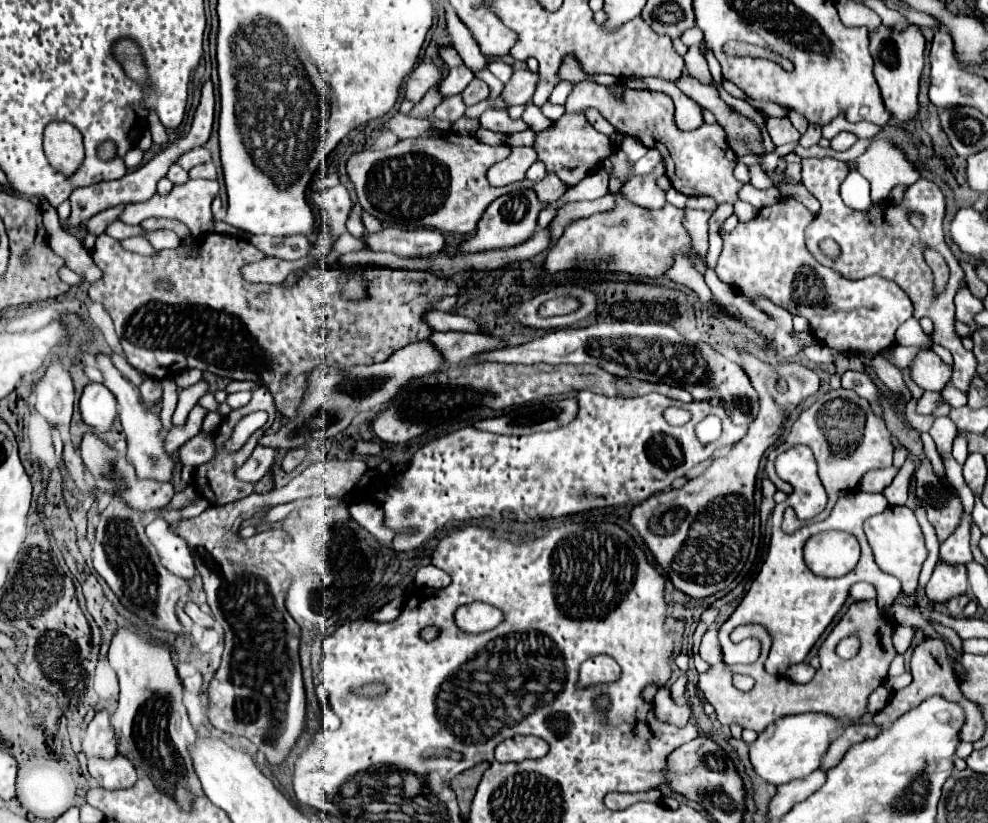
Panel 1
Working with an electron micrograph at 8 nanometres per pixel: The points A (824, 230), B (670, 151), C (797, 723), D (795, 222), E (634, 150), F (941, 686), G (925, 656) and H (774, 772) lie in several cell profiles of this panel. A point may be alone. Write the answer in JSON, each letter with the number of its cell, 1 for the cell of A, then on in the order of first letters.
{"A":1,"B":2,"C":3,"D":4,"E":5,"F":6,"G":6,"H":3}

